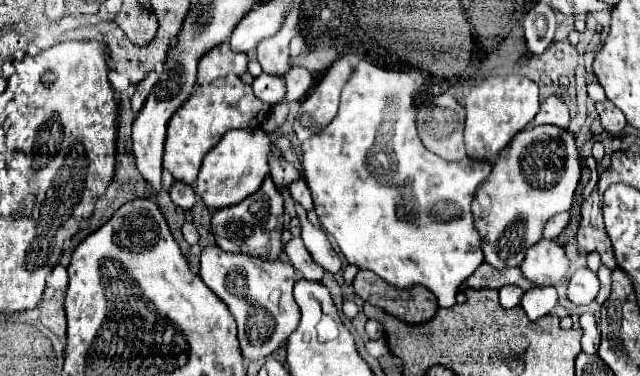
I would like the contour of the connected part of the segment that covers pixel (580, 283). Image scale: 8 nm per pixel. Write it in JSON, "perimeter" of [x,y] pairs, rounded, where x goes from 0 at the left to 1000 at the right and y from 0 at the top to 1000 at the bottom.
{"perimeter":[[[906,713],[894,729],[888,750],[888,793],[897,809],[922,809],[931,793],[934,766],[938,766],[938,750],[931,723],[925,723],[922,713]]]}

